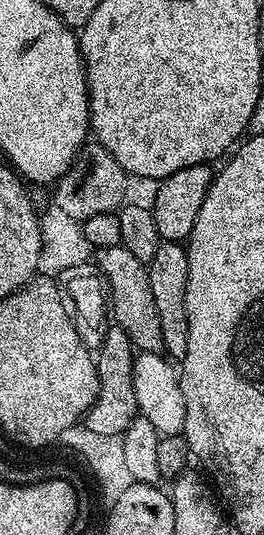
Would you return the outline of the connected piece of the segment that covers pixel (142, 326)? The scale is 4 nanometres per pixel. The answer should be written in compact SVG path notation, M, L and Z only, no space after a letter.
M122 245L97 251L96 265L108 287L108 310L113 325L119 326L130 337L135 351L157 354L162 350L160 316L156 313L156 300L152 300L152 284L147 263L136 260L132 252Z

